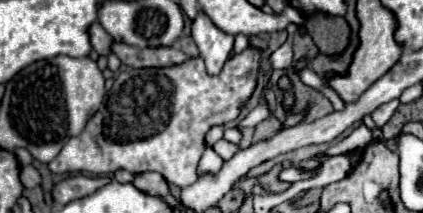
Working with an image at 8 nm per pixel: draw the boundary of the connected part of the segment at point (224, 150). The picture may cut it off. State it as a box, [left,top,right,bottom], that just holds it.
[212,139,238,161]

